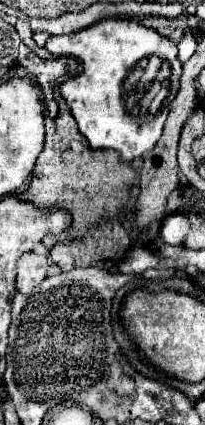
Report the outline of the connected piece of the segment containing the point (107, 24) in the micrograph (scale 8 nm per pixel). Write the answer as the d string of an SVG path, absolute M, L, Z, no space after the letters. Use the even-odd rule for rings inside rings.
M104 19L82 31L60 35L60 37L50 37L46 43L46 49L56 57L72 55L80 59L84 65L82 75L72 77L60 85L60 95L66 99L78 123L80 133L88 139L92 149L114 149L120 153L122 161L132 161L158 143L164 121L170 111L170 103L174 101L178 87L180 87L180 69L182 69L182 63L176 57L176 45L168 37L162 37L158 31L144 27L138 21ZM150 55L158 55L170 63L174 91L166 97L166 102L158 115L145 121L138 121L128 115L124 109L122 83L126 79L126 73L132 69L132 65L136 65L140 59L150 57Z

